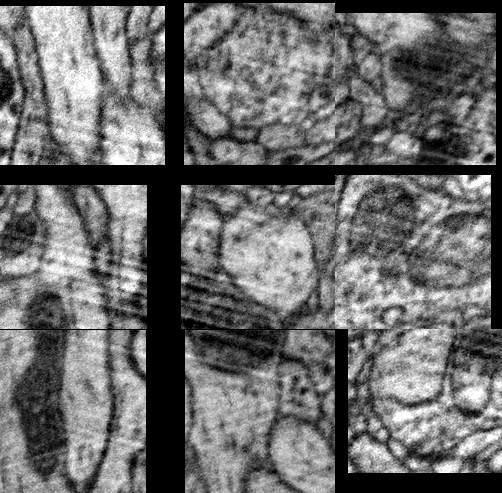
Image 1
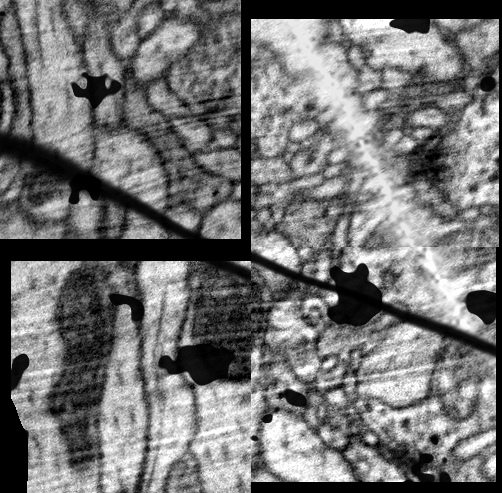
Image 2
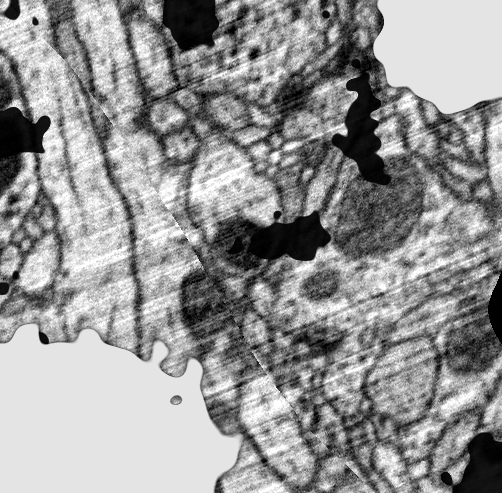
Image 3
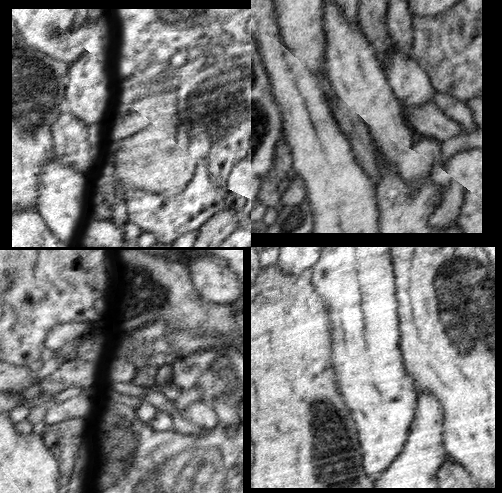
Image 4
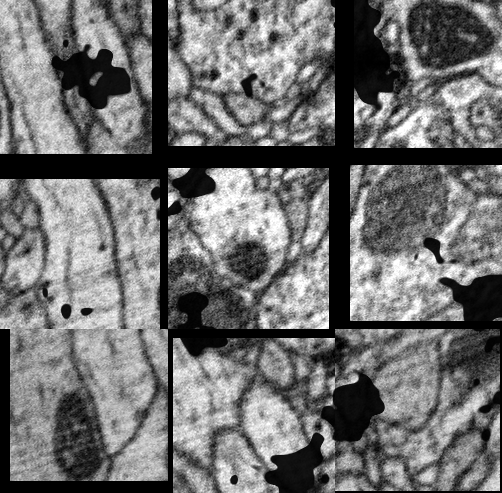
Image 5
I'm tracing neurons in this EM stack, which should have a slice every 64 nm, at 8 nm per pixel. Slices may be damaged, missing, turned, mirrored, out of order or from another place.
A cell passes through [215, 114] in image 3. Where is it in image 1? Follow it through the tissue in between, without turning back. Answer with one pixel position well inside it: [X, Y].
[273, 138]

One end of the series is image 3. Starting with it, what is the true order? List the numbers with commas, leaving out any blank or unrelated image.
3, 5, 4, 1, 2

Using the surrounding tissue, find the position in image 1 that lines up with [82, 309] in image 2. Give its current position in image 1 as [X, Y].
[43, 322]

